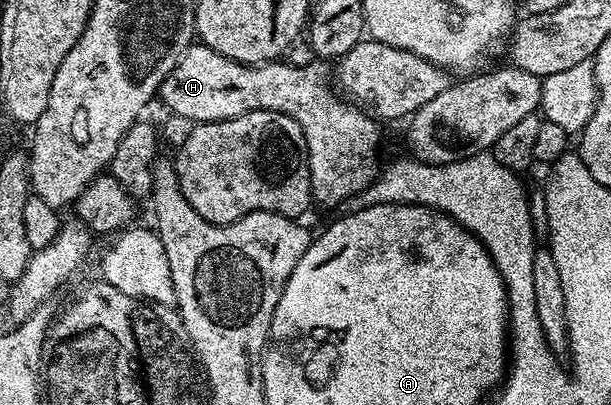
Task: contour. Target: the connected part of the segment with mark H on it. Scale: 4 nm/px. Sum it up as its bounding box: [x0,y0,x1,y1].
[159,45,382,208]

